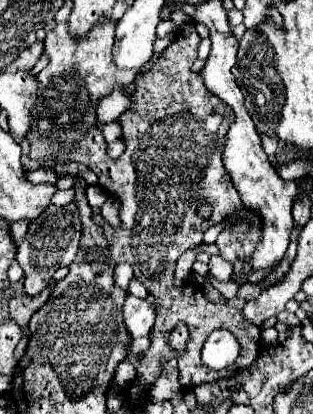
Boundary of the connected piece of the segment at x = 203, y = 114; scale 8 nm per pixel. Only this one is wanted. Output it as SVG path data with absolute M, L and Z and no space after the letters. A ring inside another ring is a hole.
M183 24L175 32L173 42L161 52L161 58L147 72L137 76L133 92L135 104L119 118L123 140L127 146L121 158L111 160L105 154L103 142L99 142L99 128L91 128L91 132L87 132L87 140L79 140L79 148L69 148L65 158L59 158L63 162L85 164L99 176L99 186L107 194L113 194L121 200L121 224L117 228L113 228L105 220L101 220L99 224L103 226L105 238L111 244L111 260L115 264L129 262L135 270L135 276L155 296L157 320L151 330L151 346L143 354L141 366L137 368L139 380L143 384L155 382L161 372L161 364L167 362L167 358L179 360L183 388L199 386L203 382L215 382L231 374L229 370L251 366L261 342L259 328L247 322L233 306L225 304L223 300L209 302L198 284L195 287L191 283L181 287L173 286L177 258L185 250L201 244L207 228L219 224L225 216L241 208L239 194L235 192L231 176L227 176L227 170L221 162L223 146L227 142L227 128L231 126L233 116L227 104L223 104L223 100L219 100L217 96L211 96L211 92L207 92L203 84L203 78L191 70L197 58L199 42L201 38L197 36L195 26ZM193 140L201 154L193 154ZM197 198L203 198L213 206L211 220L197 218ZM179 322L187 324L189 328L189 342L183 354L173 352L173 348L169 346L169 332ZM219 328L229 330L241 344L237 362L223 372L209 370L201 362L201 348L207 336Z

